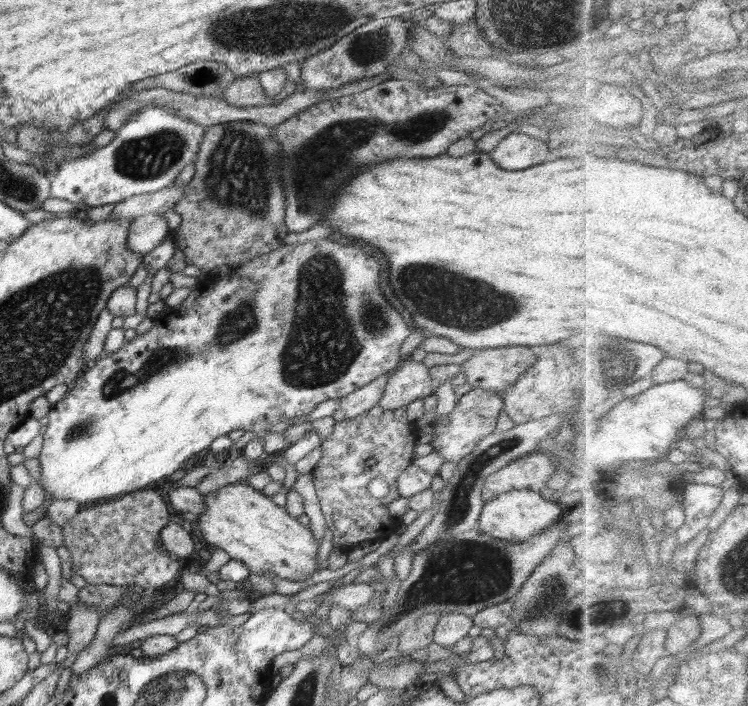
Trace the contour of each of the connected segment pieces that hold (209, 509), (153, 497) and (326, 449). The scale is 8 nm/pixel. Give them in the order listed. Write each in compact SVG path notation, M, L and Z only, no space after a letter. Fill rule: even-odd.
M237 483L206 494L203 510L198 524L204 540L225 550L231 559L242 561L252 575L272 571L282 579L304 581L322 568L318 564L319 542L312 531L251 485Z
M155 487L126 493L119 498L83 506L63 526L63 545L70 551L72 571L80 575L87 584L112 584L113 586L137 585L142 589L160 588L178 578L179 571L187 562L174 560L158 547L160 530L166 528L175 514L169 502L158 494Z
M374 405L368 412L356 416L356 418L344 419L334 423L332 434L321 443L322 457L311 472L322 513L327 522L327 527L333 534L334 548L338 550L350 548L350 546L356 546L364 540L383 541L396 532L400 519L390 515L389 505L400 497L400 493L396 488L397 479L414 462L413 450L418 435L419 430L415 422L408 420L408 416L406 416L406 407L386 410L380 405ZM372 476L389 478L390 496L374 498L374 496L368 494L366 486L372 480Z

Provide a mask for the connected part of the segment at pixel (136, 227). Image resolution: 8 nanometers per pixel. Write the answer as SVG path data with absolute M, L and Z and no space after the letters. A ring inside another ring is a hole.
M147 214L136 217L130 224L128 249L144 256L156 248L172 231L161 214Z

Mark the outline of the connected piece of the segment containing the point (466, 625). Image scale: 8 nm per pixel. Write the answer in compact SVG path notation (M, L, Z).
M455 612L442 613L436 628L434 628L434 644L452 648L469 633L472 626L471 616Z

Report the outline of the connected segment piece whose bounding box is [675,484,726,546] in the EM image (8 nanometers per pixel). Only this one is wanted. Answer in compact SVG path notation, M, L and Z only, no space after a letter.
M690 484L684 492L684 524L675 531L678 546L694 540L708 528L711 516L726 496L724 488L710 484Z

